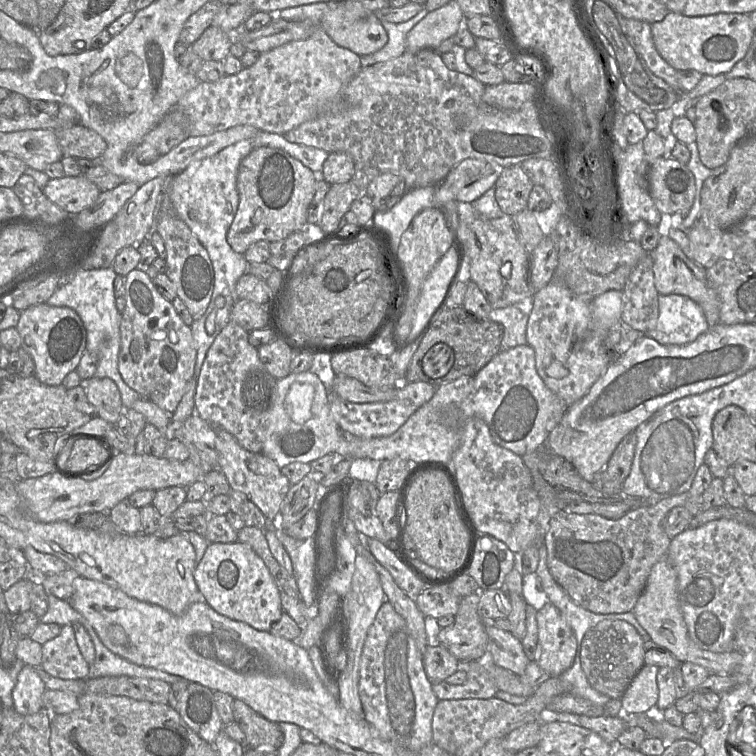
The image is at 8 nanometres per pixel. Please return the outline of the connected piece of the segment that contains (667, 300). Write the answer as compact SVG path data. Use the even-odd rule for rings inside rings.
M659 294L658 303L656 327L643 336L663 345L685 345L710 328L702 309L687 296Z

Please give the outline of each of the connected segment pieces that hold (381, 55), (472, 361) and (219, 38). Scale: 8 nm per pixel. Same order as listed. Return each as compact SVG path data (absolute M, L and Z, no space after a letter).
M423 8L411 19L401 22L392 23L381 21L381 24L388 35L386 45L380 50L360 56L361 67L367 67L375 63L384 62L396 58L406 51L406 35L407 33L427 15L427 10Z
M463 306L439 308L439 314L420 342L408 365L404 382L428 382L434 386L474 375L486 366L501 350L503 326L481 319Z
M210 25L191 45L203 61L223 61L229 55L229 35L219 27Z

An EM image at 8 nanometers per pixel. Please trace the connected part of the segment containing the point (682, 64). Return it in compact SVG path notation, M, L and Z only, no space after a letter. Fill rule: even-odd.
M669 12L661 21L651 24L651 33L658 53L671 67L677 71L696 70L702 75L711 76L728 73L745 56L752 40L749 15L743 13L717 13L689 17Z

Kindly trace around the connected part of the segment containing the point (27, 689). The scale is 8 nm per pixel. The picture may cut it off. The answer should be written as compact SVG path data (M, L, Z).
M25 665L17 676L12 692L14 709L21 715L32 715L44 707L43 694L46 686L36 668Z

